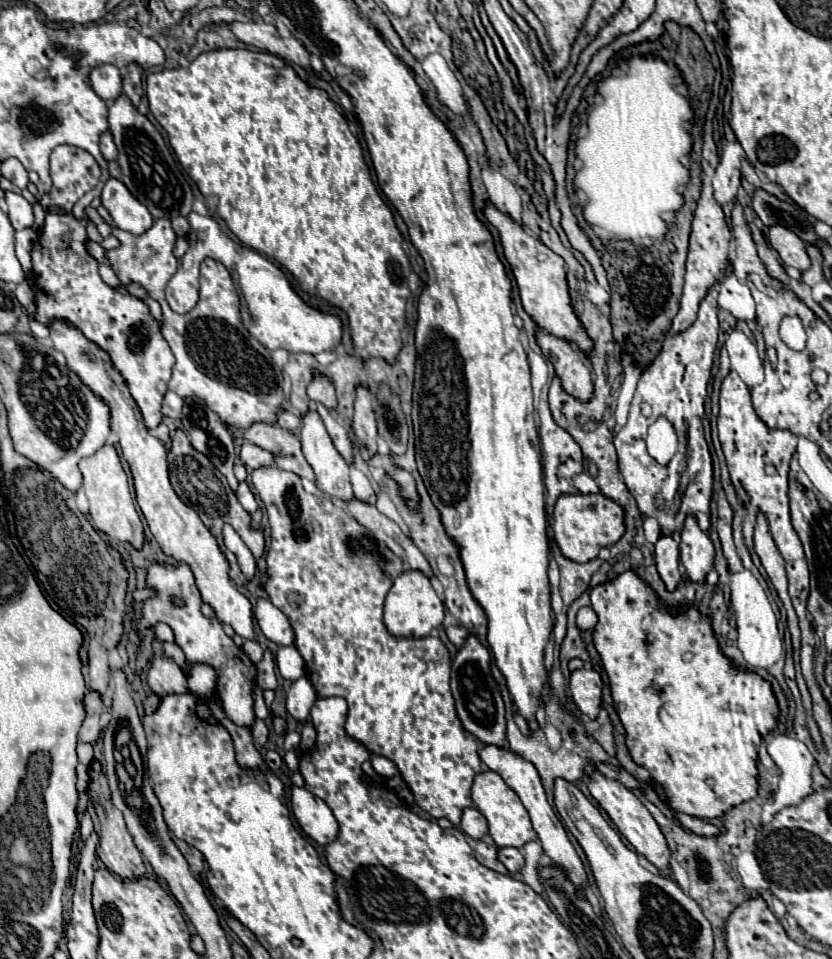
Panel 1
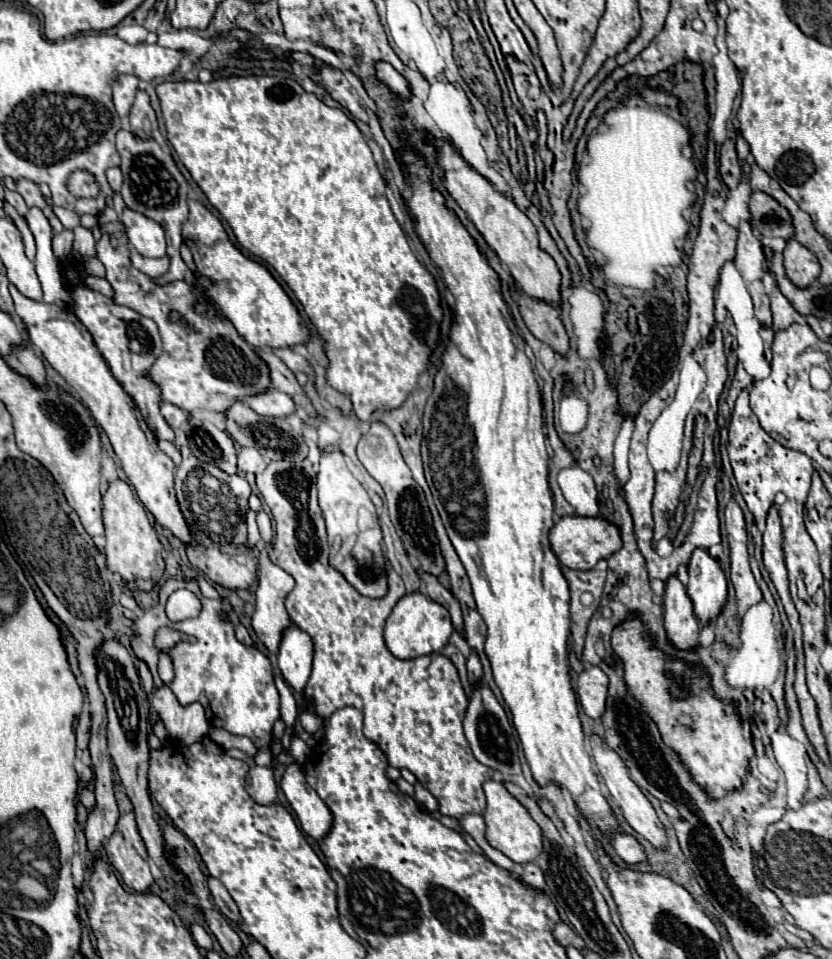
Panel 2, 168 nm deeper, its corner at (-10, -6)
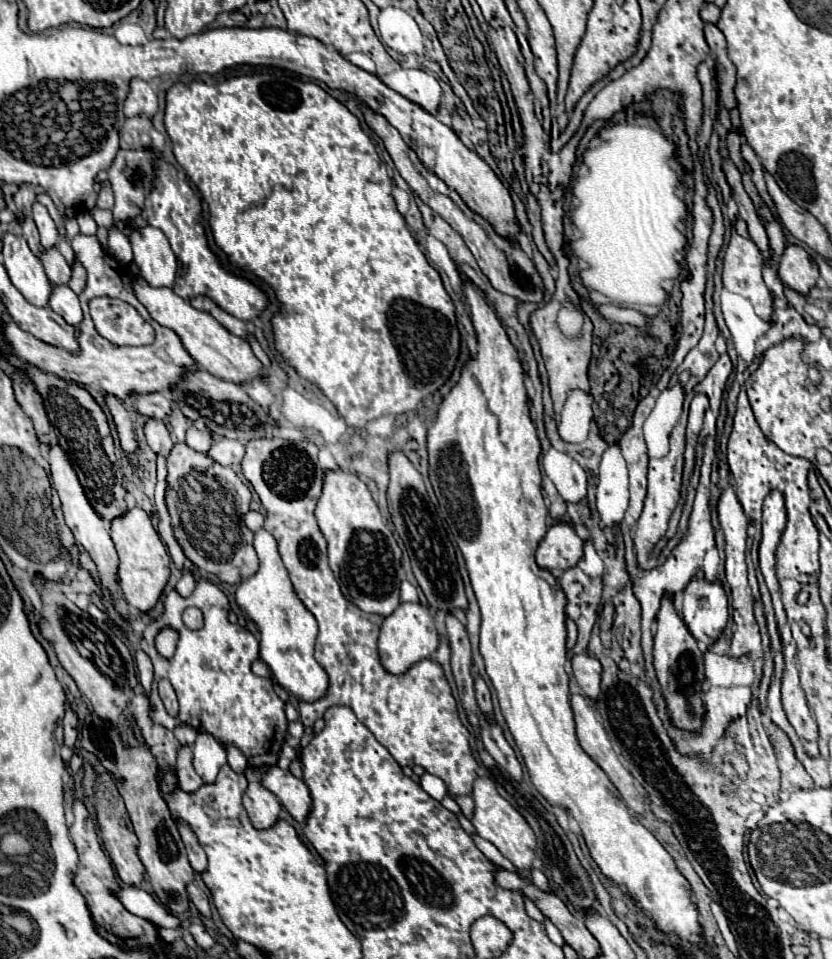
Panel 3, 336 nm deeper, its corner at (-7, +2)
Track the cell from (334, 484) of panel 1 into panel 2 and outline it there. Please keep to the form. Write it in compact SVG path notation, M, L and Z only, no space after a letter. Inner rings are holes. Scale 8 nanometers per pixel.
M340 450L320 452L320 472L318 472L318 502L326 520L328 544L330 544L330 564L364 596L382 598L386 594L386 574L384 574L384 552L380 548L380 526L372 500L368 498L364 486L350 472Z

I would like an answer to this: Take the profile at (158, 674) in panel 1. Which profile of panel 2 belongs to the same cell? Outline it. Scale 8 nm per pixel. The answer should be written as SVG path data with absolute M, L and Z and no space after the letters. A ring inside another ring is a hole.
M168 686L154 690L152 706L160 714L168 734L176 740L182 740L184 744L202 740L202 736L206 736L210 730L202 704L178 704L178 698L170 692Z

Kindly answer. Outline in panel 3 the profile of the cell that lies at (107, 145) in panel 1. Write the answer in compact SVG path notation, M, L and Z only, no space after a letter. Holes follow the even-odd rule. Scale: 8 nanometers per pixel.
M105 182L105 186L101 188L101 192L97 196L97 206L99 208L105 208L105 210L111 210L113 208L113 192L111 192L109 182Z

